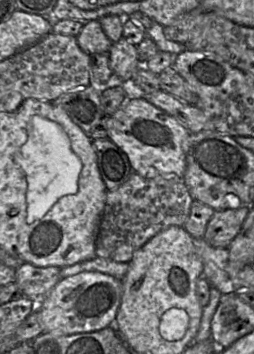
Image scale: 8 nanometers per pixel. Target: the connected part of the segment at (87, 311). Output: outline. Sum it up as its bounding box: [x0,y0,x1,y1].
[36,272,122,335]

